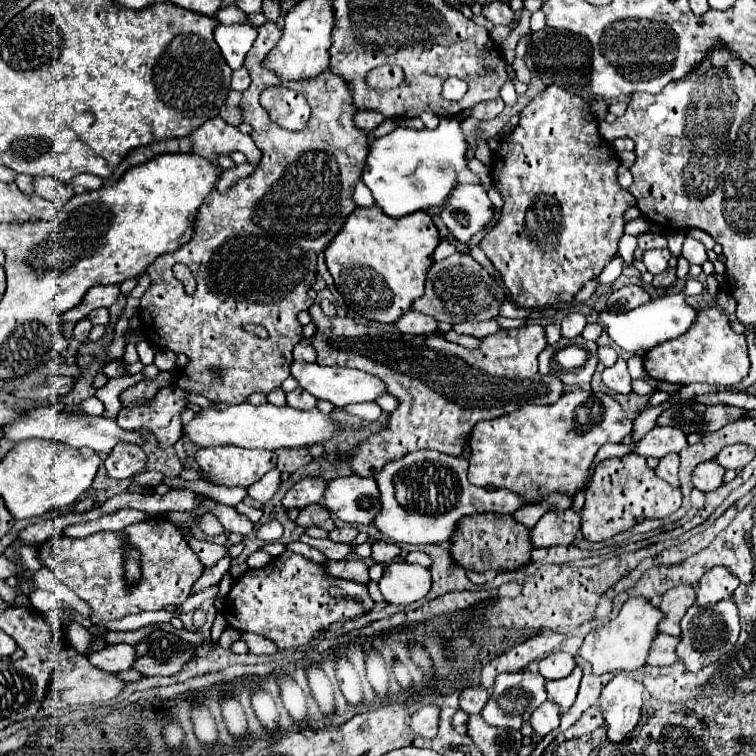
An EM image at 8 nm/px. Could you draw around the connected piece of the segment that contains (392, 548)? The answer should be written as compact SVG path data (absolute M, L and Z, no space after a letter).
M378 541L378 543L372 545L372 561L374 561L374 563L388 565L388 563L392 563L398 555L400 555L400 547L398 547L396 543Z

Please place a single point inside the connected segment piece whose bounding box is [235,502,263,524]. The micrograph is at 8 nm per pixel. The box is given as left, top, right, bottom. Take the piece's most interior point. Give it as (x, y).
(253, 514)

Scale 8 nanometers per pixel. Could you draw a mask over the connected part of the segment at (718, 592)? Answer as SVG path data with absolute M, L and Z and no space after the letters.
M712 567L698 583L696 605L706 607L722 599L730 599L740 581L726 567Z

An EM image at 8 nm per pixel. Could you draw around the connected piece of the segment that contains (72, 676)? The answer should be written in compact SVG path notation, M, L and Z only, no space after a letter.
M66 647L60 655L62 655L60 665L58 665L54 679L52 679L52 685L50 685L50 697L52 699L62 699L68 705L92 705L92 703L102 705L102 703L118 697L118 693L126 687L126 683L120 681L114 673L108 673L108 671L94 667L88 661L88 657L76 653L72 647Z

